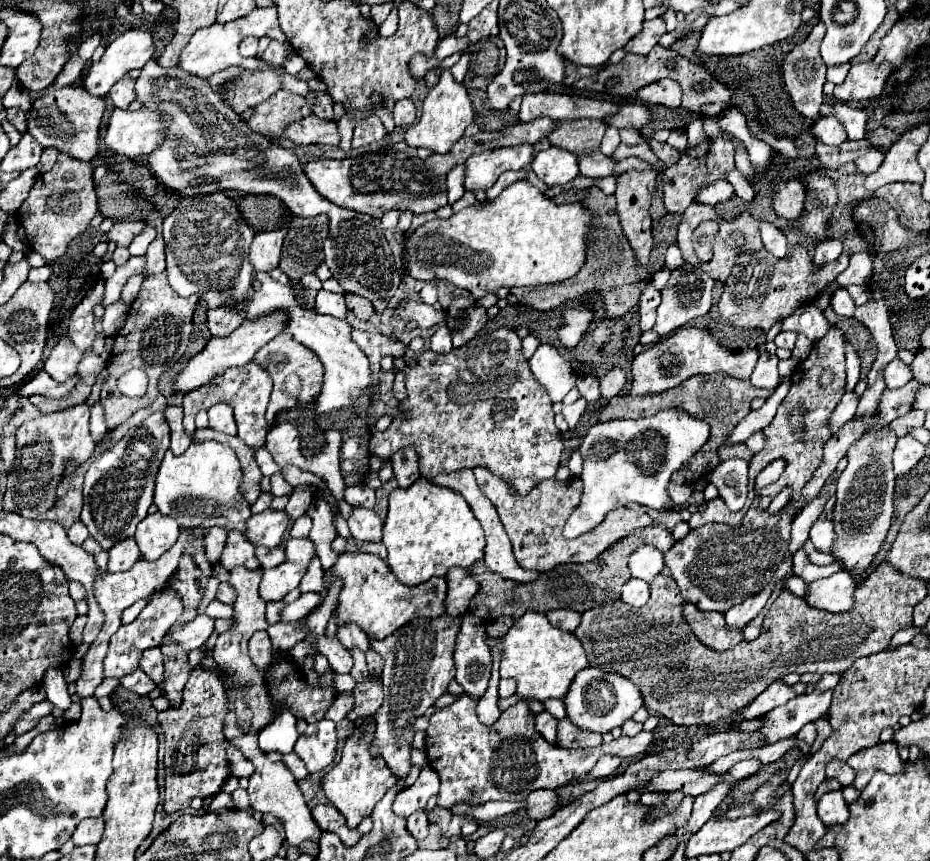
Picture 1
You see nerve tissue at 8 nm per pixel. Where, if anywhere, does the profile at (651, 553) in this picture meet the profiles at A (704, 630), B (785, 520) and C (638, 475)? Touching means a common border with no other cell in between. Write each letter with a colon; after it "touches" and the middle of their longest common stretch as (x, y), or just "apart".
A: apart
B: touches (664, 560)
C: apart

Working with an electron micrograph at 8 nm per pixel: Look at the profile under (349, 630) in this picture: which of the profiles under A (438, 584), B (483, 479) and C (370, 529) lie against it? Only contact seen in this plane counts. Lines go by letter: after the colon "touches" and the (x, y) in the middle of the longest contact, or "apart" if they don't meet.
A: touches (355, 624)
B: apart
C: apart

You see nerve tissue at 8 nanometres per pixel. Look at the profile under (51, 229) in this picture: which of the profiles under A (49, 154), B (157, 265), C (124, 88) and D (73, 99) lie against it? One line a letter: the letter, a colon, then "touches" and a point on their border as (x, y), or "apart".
A: touches (52, 166)
B: apart
C: apart
D: touches (74, 159)

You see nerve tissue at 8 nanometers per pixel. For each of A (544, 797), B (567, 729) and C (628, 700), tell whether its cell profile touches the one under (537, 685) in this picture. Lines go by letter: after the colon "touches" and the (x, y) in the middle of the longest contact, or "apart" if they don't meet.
A: apart
B: apart
C: touches (572, 679)

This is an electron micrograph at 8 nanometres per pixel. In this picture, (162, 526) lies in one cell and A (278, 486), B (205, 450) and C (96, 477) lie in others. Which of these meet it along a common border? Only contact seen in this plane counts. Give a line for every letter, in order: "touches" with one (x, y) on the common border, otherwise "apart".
A: apart
B: touches (171, 517)
C: touches (139, 524)

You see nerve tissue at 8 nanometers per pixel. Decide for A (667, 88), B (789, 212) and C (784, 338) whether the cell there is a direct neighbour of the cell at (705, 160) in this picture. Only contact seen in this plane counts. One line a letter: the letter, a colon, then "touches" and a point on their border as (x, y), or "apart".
A: apart
B: apart
C: apart

